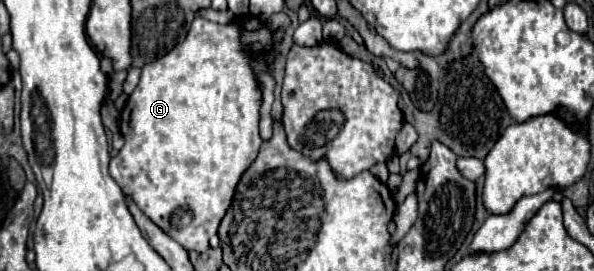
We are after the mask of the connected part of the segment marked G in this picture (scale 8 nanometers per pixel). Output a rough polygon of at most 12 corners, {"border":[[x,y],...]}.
{"border":[[196,16],[142,68],[110,176],[206,252],[262,146],[264,46]]}

